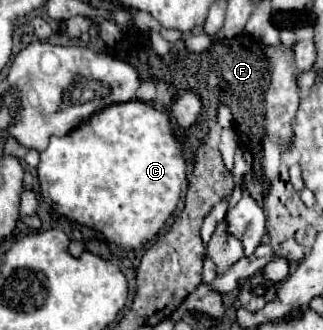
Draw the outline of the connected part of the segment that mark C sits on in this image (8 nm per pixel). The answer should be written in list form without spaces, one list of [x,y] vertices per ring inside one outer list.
[[[192,92],[180,94],[168,110],[158,110],[140,100],[130,100],[96,112],[88,122],[62,138],[52,136],[48,148],[40,152],[40,164],[36,168],[40,196],[50,200],[52,208],[68,220],[100,230],[106,240],[116,242],[122,248],[140,248],[144,242],[156,236],[170,218],[178,206],[182,182],[186,180],[186,162],[178,140],[172,136],[170,118],[174,118],[178,126],[190,128],[196,122],[200,108],[200,96]]]

